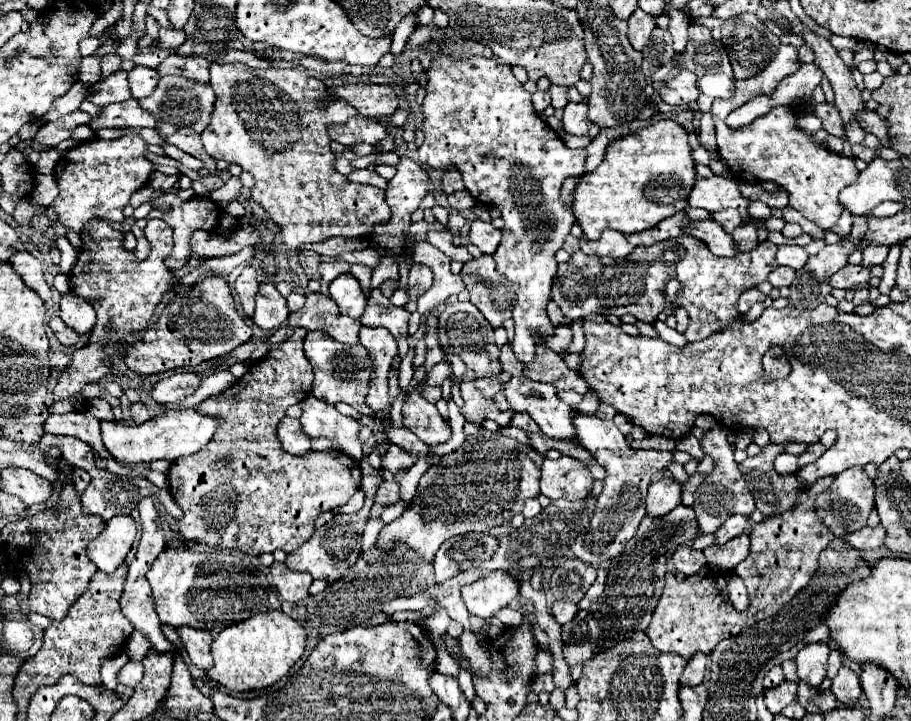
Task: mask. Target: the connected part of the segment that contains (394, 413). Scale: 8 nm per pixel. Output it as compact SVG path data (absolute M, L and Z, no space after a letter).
M401 390L396 400L392 403L391 406L391 419L392 423L396 427L402 426L402 406L404 404L405 399L406 396L404 392Z

